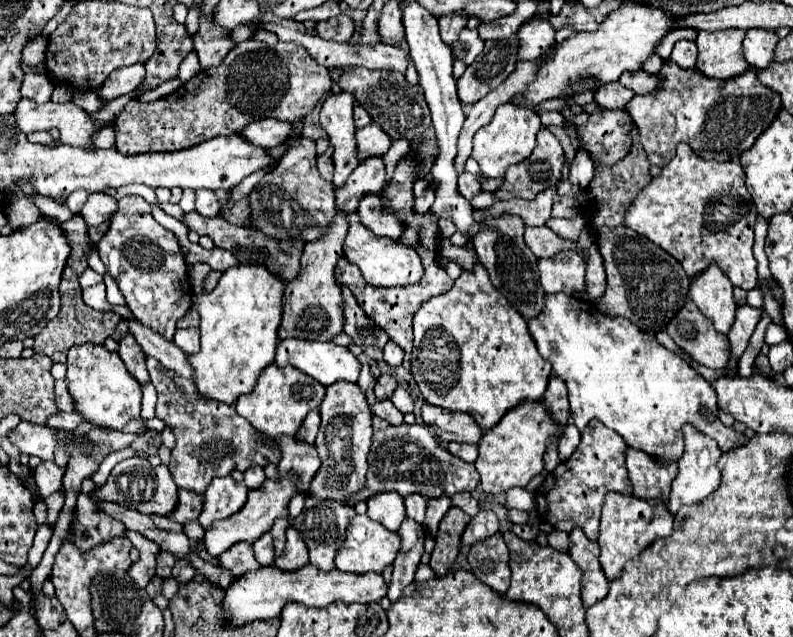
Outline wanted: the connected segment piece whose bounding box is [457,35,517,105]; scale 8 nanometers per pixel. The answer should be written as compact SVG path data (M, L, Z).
M517 35L499 41L485 41L485 49L475 63L457 79L459 99L463 105L473 105L483 99L493 87L503 83L517 63Z

